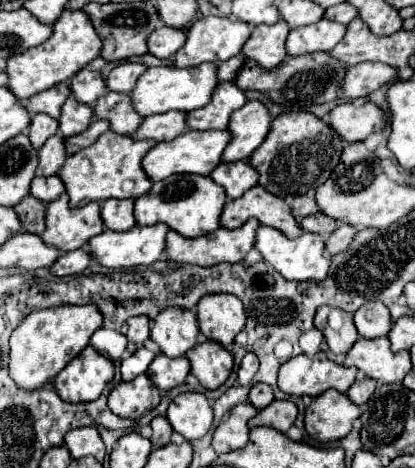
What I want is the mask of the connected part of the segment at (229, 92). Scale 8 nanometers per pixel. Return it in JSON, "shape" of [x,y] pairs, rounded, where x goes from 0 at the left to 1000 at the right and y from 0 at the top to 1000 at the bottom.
{"shape":[[[533,175],[513,209],[499,226],[480,235],[460,235],[451,244],[455,278],[542,278],[552,248],[595,218],[586,192],[566,184],[566,175]]]}

